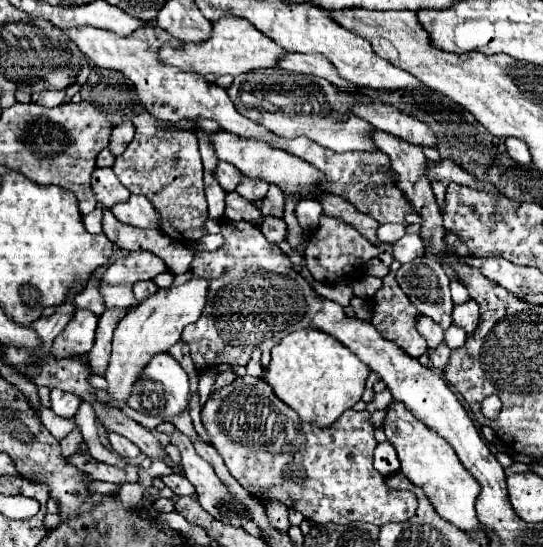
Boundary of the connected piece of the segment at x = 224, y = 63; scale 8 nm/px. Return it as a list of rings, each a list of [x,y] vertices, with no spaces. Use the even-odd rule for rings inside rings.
[[[225,16],[225,20],[219,20],[217,24],[213,24],[213,36],[209,40],[205,40],[203,44],[185,44],[183,48],[161,48],[159,58],[165,64],[179,66],[185,70],[195,68],[195,72],[201,76],[205,76],[205,74],[237,76],[243,72],[251,72],[255,68],[275,68],[277,62],[285,54],[287,54],[287,50],[273,44],[273,40],[269,40],[267,36],[257,32],[257,28],[253,28],[247,20],[237,20],[235,16]]]

